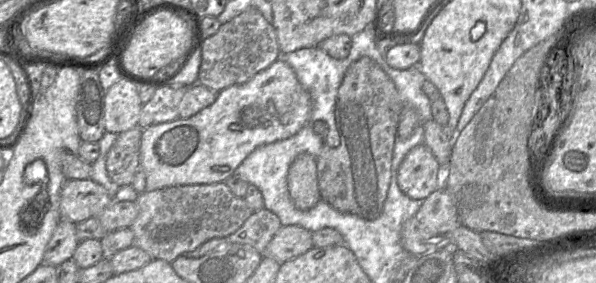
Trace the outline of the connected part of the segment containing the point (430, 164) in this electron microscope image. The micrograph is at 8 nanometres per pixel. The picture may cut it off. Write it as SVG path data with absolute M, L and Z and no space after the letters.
M424 144L413 147L400 163L397 184L413 200L425 200L442 186L442 166Z

